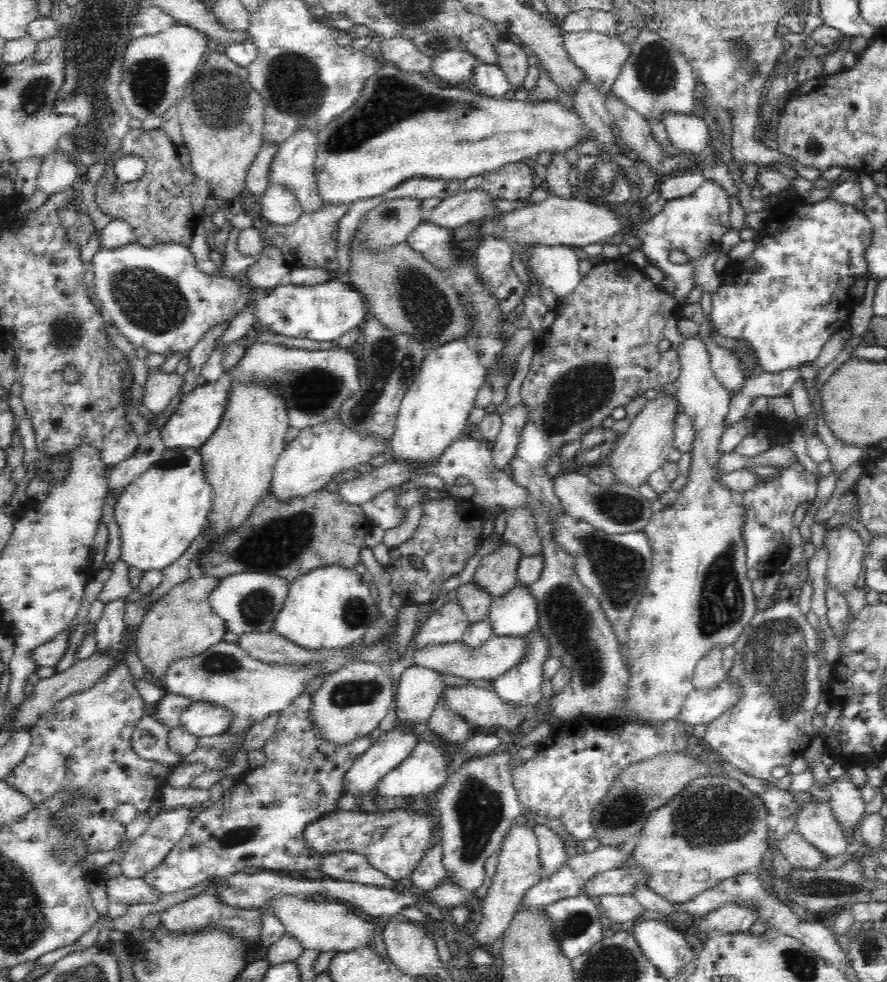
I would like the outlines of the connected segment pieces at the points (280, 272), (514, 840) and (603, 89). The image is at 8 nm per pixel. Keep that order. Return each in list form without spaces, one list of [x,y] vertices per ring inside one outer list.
[[[266,244],[242,279],[251,288],[271,290],[286,281],[290,270],[285,265],[281,252]]]
[[[526,818],[516,823],[511,829],[497,855],[496,874],[492,876],[492,884],[488,888],[486,898],[482,900],[482,919],[473,935],[476,944],[484,950],[500,942],[504,929],[508,928],[508,923],[522,904],[526,892],[540,883],[544,873],[544,866],[539,858],[537,837]]]
[[[594,31],[569,32],[564,33],[563,36],[564,47],[566,47],[568,56],[592,83],[600,86],[600,92],[603,98],[603,94],[610,91],[610,88],[613,86],[614,81],[621,71],[622,64],[630,56],[632,44],[622,42],[618,34],[610,36]]]

